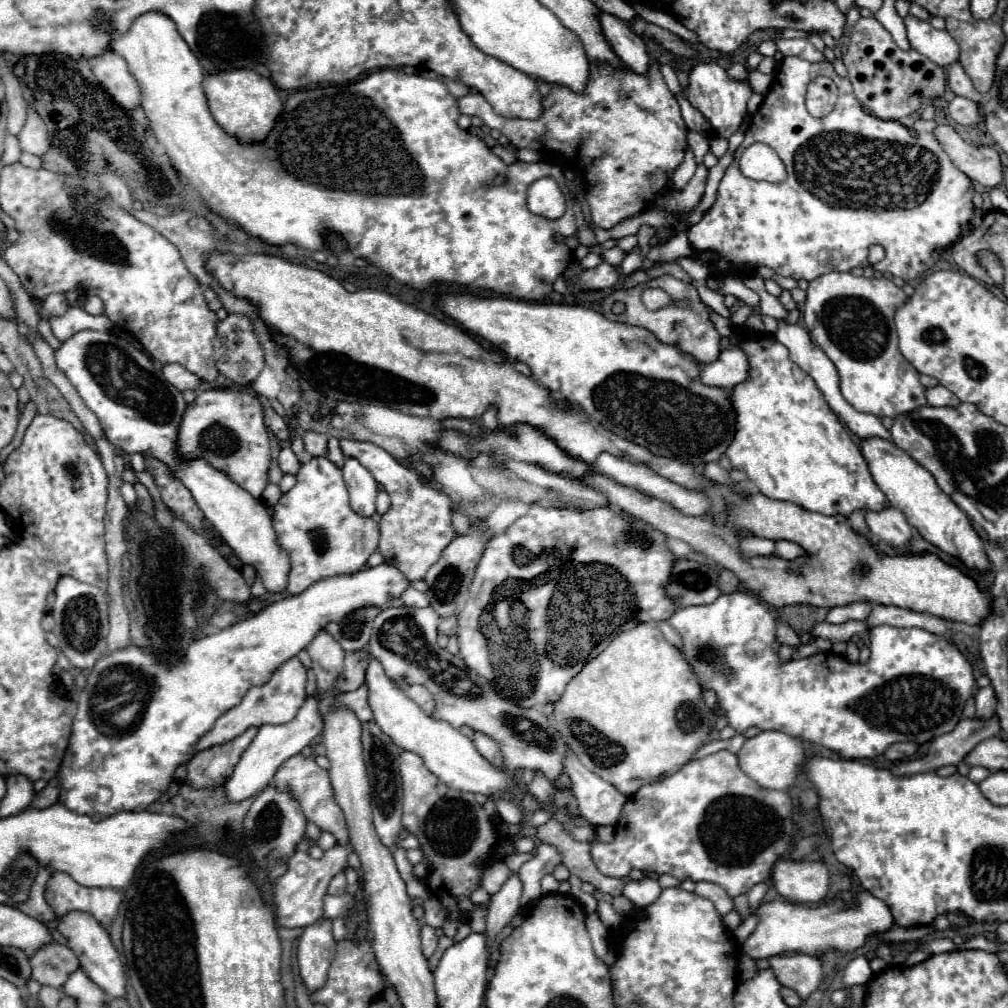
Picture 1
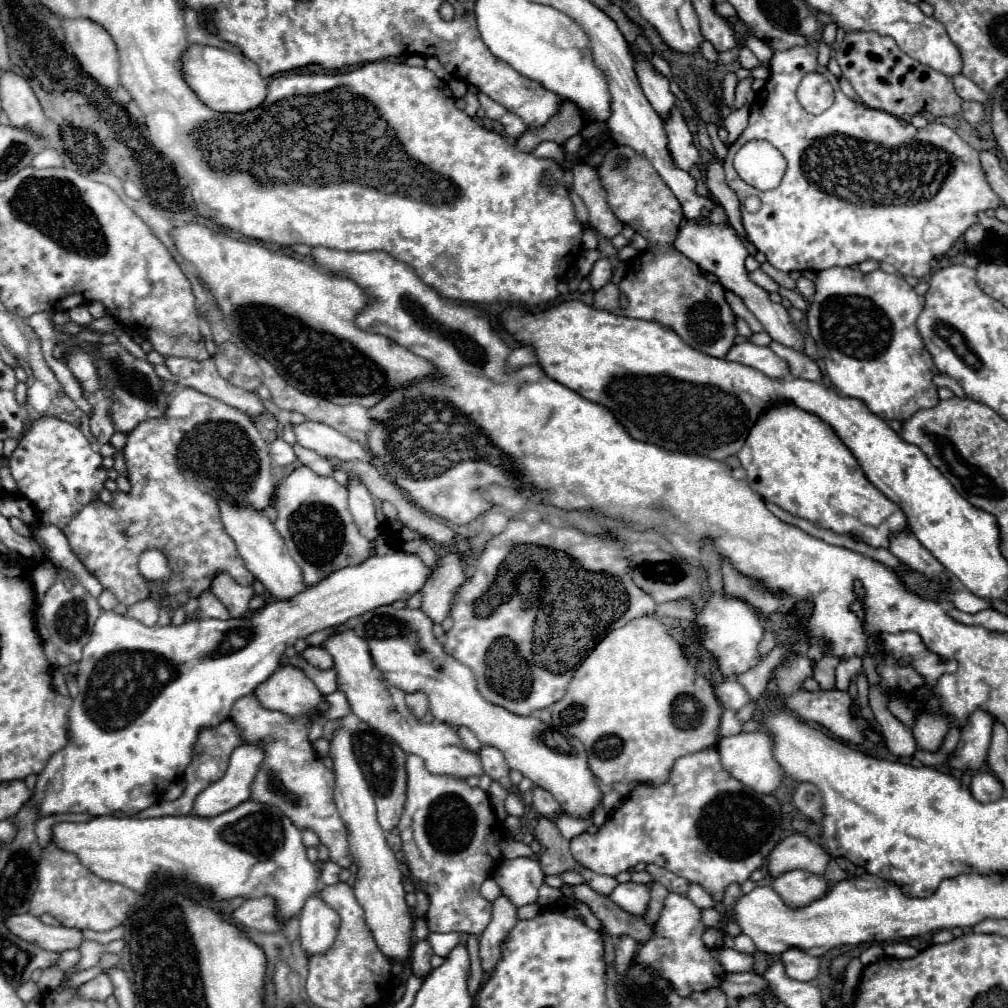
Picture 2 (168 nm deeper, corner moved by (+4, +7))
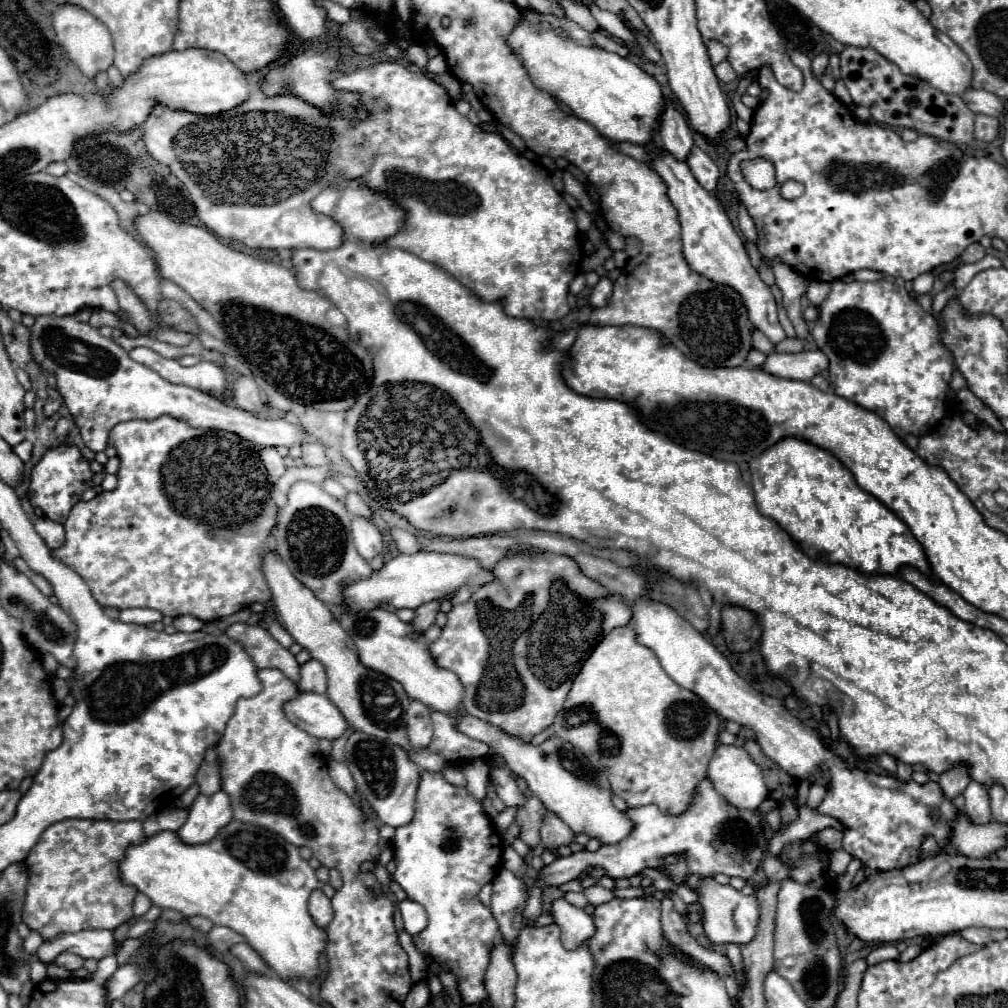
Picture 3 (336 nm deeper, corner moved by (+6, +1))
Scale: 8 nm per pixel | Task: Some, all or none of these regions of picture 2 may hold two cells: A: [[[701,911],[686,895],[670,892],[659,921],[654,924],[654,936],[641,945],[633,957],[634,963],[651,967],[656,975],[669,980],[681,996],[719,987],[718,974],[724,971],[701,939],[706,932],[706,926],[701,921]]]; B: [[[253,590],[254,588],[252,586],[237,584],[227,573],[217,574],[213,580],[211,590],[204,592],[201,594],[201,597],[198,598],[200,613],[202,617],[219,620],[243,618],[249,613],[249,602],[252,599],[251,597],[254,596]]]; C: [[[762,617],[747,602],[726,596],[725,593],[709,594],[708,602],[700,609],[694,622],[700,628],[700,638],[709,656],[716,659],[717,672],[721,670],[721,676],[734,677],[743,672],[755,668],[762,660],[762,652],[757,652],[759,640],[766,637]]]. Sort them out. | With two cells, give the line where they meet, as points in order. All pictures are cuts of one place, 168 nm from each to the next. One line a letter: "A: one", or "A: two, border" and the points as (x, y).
A: one
B: two, border (210, 590), (226, 608), (230, 617)
C: one

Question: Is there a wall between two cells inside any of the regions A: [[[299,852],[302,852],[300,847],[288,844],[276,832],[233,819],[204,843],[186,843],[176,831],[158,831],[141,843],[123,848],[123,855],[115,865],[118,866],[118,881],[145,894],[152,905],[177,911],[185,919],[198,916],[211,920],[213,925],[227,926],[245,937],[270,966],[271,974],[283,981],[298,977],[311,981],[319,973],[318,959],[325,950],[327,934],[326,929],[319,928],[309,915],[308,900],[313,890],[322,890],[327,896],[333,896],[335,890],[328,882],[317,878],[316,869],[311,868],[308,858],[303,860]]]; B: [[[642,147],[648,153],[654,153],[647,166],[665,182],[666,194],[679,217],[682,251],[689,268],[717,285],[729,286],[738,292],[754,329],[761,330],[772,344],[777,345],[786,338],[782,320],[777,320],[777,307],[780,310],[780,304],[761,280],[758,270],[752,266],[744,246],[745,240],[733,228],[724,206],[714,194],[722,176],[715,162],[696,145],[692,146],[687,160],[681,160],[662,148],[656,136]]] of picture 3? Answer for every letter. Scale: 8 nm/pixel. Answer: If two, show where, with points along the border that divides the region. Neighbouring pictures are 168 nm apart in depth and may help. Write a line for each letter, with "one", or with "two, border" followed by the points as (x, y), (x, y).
A: one
B: two, border (686, 161), (690, 173), (707, 190), (713, 193)

